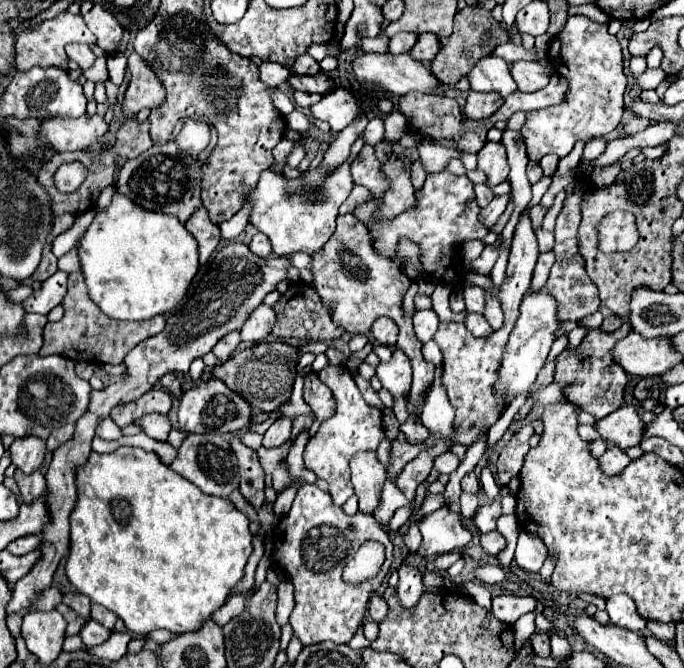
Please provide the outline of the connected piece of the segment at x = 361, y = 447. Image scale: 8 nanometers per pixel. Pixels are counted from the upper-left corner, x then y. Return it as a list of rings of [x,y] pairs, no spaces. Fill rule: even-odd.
[[[327,365],[319,371],[319,377],[325,385],[331,387],[335,397],[335,413],[331,419],[323,421],[319,431],[309,439],[303,459],[307,469],[315,471],[317,477],[329,483],[329,495],[333,497],[335,505],[343,505],[351,495],[353,487],[349,481],[349,461],[359,451],[375,451],[385,437],[383,431],[383,409],[369,407],[353,381],[353,375],[347,367],[333,367]]]

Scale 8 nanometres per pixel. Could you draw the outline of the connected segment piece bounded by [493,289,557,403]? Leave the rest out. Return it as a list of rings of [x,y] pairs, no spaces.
[[[543,289],[539,293],[525,295],[525,301],[521,303],[521,315],[509,335],[509,341],[505,345],[505,353],[501,359],[501,367],[497,373],[497,383],[493,385],[493,391],[501,395],[507,403],[513,401],[517,395],[525,393],[537,379],[537,373],[543,367],[543,361],[549,353],[549,347],[553,343],[553,333],[557,331],[557,303],[551,299],[551,295]]]

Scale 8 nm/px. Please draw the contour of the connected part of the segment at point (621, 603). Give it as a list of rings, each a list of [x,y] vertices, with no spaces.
[[[615,595],[607,599],[607,613],[613,625],[619,625],[629,631],[645,631],[647,621],[637,613],[635,601],[629,595]]]

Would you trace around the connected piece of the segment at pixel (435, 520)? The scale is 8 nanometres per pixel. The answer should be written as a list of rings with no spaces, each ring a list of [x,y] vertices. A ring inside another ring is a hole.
[[[441,507],[421,521],[422,542],[417,553],[424,557],[431,557],[449,553],[455,549],[465,547],[471,540],[469,531],[459,521],[459,515]]]

